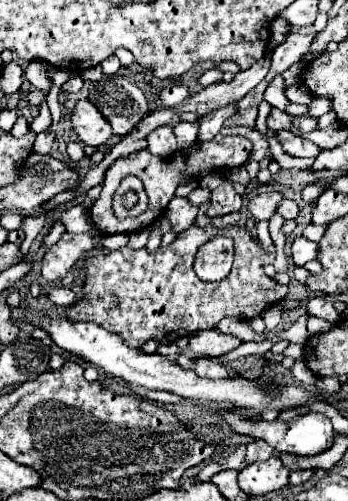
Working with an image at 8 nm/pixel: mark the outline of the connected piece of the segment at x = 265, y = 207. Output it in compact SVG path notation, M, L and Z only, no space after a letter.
M266 192L266 194L258 194L254 198L248 200L248 212L254 220L268 220L274 210L276 204L282 200L280 192Z

